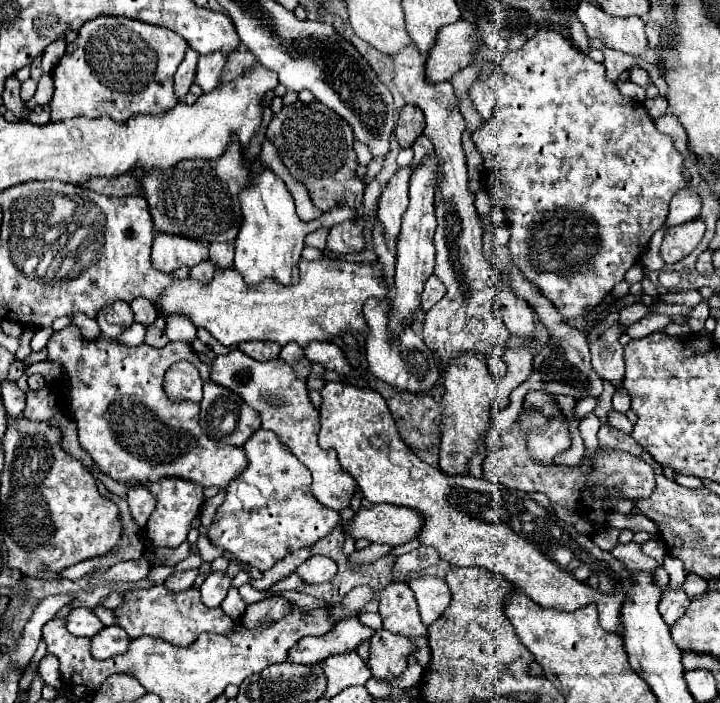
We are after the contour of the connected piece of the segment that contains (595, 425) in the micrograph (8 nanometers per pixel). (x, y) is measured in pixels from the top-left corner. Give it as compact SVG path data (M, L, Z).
M589 414L589 416L585 416L583 420L581 420L581 424L579 424L579 430L581 430L581 438L585 440L585 448L587 448L587 460L589 460L589 464L591 464L591 460L593 460L593 456L597 454L597 450L599 450L599 444L597 444L597 432L599 432L599 426L601 426L601 422L599 422L599 418L595 418L595 414Z

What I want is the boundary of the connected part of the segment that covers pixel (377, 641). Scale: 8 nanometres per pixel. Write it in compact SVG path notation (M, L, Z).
M379 630L371 638L369 668L375 678L393 680L407 668L407 656L415 652L415 644L409 638L393 636L391 632Z

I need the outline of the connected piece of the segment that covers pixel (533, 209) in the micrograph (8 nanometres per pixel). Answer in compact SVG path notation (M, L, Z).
M539 30L527 44L517 50L517 52L505 52L501 60L501 70L499 74L489 78L491 88L497 94L495 102L495 112L487 124L483 124L481 130L473 132L473 142L477 150L483 154L483 169L486 174L496 174L501 182L503 198L501 206L507 218L507 228L509 228L509 252L513 264L519 268L519 272L533 282L541 294L553 302L553 306L559 310L563 316L581 316L585 312L591 312L611 290L615 284L619 284L625 276L625 272L639 262L643 252L649 246L651 236L665 224L667 214L669 214L669 200L673 192L679 188L687 186L687 180L683 176L683 156L673 148L673 142L667 134L657 132L653 118L647 114L641 102L625 98L617 86L605 76L605 66L589 58L587 54L579 52L573 48L569 38L563 38L557 32L551 30Z

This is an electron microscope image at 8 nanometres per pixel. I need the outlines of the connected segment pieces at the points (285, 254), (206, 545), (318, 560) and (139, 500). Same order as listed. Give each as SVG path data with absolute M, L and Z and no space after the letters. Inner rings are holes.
M267 166L263 168L263 172L251 172L249 186L239 192L243 222L241 222L239 234L235 238L235 264L233 264L233 268L247 280L247 284L259 284L265 278L275 278L279 284L285 284L285 286L297 284L297 280L299 280L297 262L299 262L301 250L305 246L303 244L305 236L317 228L331 228L333 224L339 224L345 220L373 216L377 212L377 200L379 200L381 190L383 190L383 186L377 180L373 180L365 188L363 202L361 202L361 208L357 212L347 208L347 206L345 208L341 206L341 208L333 208L331 212L324 213L315 220L303 222L295 214L293 196L279 176L275 176Z
M200 534L196 543L203 562L212 563L213 560L223 555L221 547L214 546L204 534Z
M311 556L307 558L299 568L297 568L297 576L303 582L309 584L321 584L321 582L329 582L333 576L337 574L337 564L327 558L327 556Z
M129 488L127 504L129 504L133 520L137 522L139 528L143 528L147 518L153 512L153 496L149 496L149 490L145 488Z

